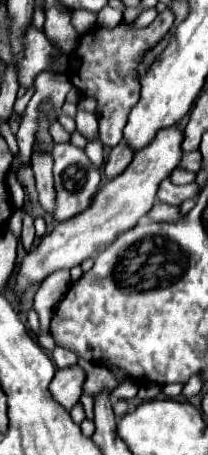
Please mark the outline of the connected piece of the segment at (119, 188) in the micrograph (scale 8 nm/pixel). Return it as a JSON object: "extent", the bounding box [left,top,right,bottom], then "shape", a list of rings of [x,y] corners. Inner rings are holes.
{"extent":[17,125,183,295],"shape":[[[177,125],[161,129],[147,147],[135,151],[133,161],[119,177],[107,181],[99,189],[87,211],[69,221],[57,223],[53,233],[45,235],[37,245],[37,249],[23,259],[21,271],[17,275],[17,295],[21,295],[31,283],[43,281],[57,269],[71,269],[75,265],[81,265],[85,259],[95,257],[99,247],[105,249],[115,241],[119,233],[135,227],[137,221],[145,213],[149,213],[149,209],[155,205],[155,193],[159,183],[167,179],[171,171],[179,165],[179,157],[183,155],[181,143],[183,143],[183,131]]]}

